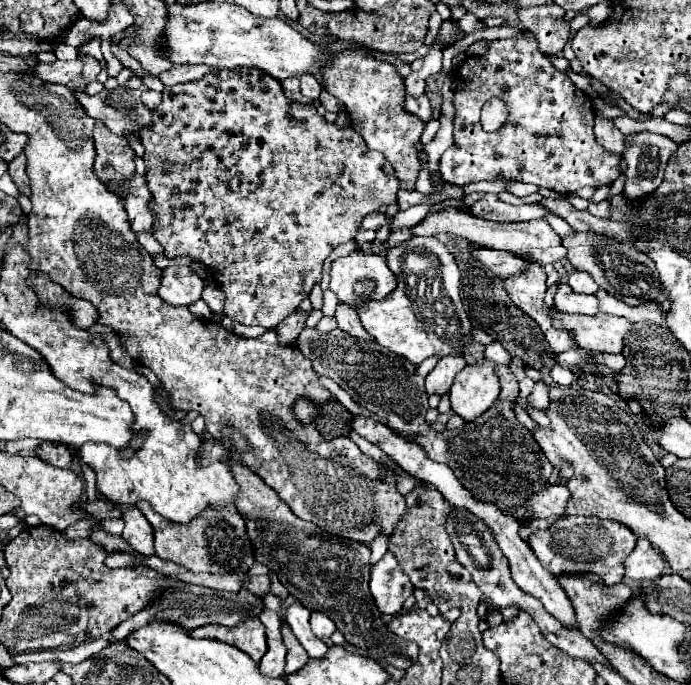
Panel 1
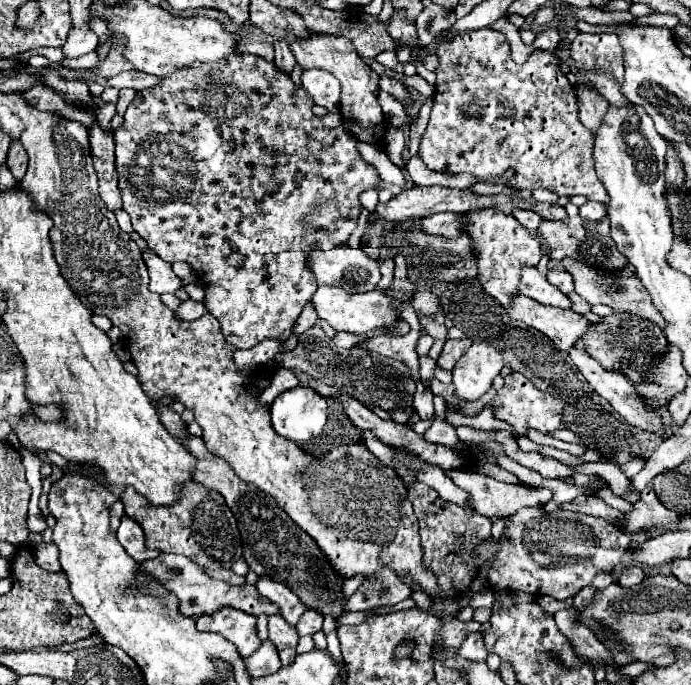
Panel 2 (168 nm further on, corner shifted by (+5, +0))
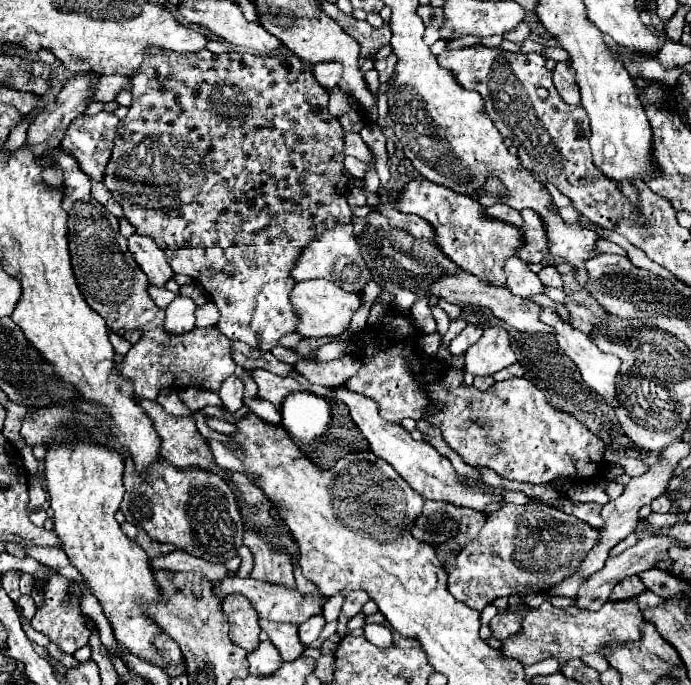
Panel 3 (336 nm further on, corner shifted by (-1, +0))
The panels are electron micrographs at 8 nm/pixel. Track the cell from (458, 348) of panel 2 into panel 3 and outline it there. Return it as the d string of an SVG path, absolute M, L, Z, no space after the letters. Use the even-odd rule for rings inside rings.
M467 325L453 341L451 341L451 353L453 355L461 355L461 353L465 353L473 343L477 343L479 341L479 337L481 337L481 333L483 333L483 329L481 327L477 327L477 325Z

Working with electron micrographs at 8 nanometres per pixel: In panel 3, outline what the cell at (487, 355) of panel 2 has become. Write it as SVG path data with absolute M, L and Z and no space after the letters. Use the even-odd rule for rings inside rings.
M487 327L481 339L465 353L465 369L473 375L493 375L513 365L515 353L503 327Z

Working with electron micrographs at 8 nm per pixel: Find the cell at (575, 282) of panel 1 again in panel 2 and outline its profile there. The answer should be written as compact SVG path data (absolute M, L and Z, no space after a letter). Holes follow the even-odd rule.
M551 269L547 273L547 279L557 287L561 289L563 293L571 293L573 291L573 277L569 277L569 273L565 269Z

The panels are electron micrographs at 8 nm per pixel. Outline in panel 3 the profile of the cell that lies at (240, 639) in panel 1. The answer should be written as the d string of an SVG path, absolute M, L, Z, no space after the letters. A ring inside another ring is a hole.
M239 593L227 595L223 599L223 611L229 615L229 637L235 641L235 645L243 647L245 651L251 651L259 645L259 633L261 627L257 623L257 613L251 609L251 603L247 597L239 597Z

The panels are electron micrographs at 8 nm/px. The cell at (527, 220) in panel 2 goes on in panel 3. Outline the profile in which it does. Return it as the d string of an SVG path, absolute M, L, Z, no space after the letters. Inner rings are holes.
M495 203L491 207L485 207L483 215L485 215L485 219L497 219L497 221L503 221L503 223L509 223L509 225L523 225L519 211L511 209L505 203Z

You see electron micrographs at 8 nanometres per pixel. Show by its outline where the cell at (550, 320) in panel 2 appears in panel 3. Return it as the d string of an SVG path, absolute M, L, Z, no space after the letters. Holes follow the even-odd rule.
M459 271L459 273L447 273L445 277L439 277L431 287L429 287L429 293L433 293L435 297L439 299L445 299L457 307L469 307L469 305L479 305L479 307L485 307L489 309L495 317L499 317L503 323L515 327L517 331L523 331L523 333L553 333L553 329L545 323L539 321L539 305L527 301L527 299L521 299L521 297L515 297L511 295L511 291L507 287L495 287L495 285L487 285L483 279L467 273L467 271Z

